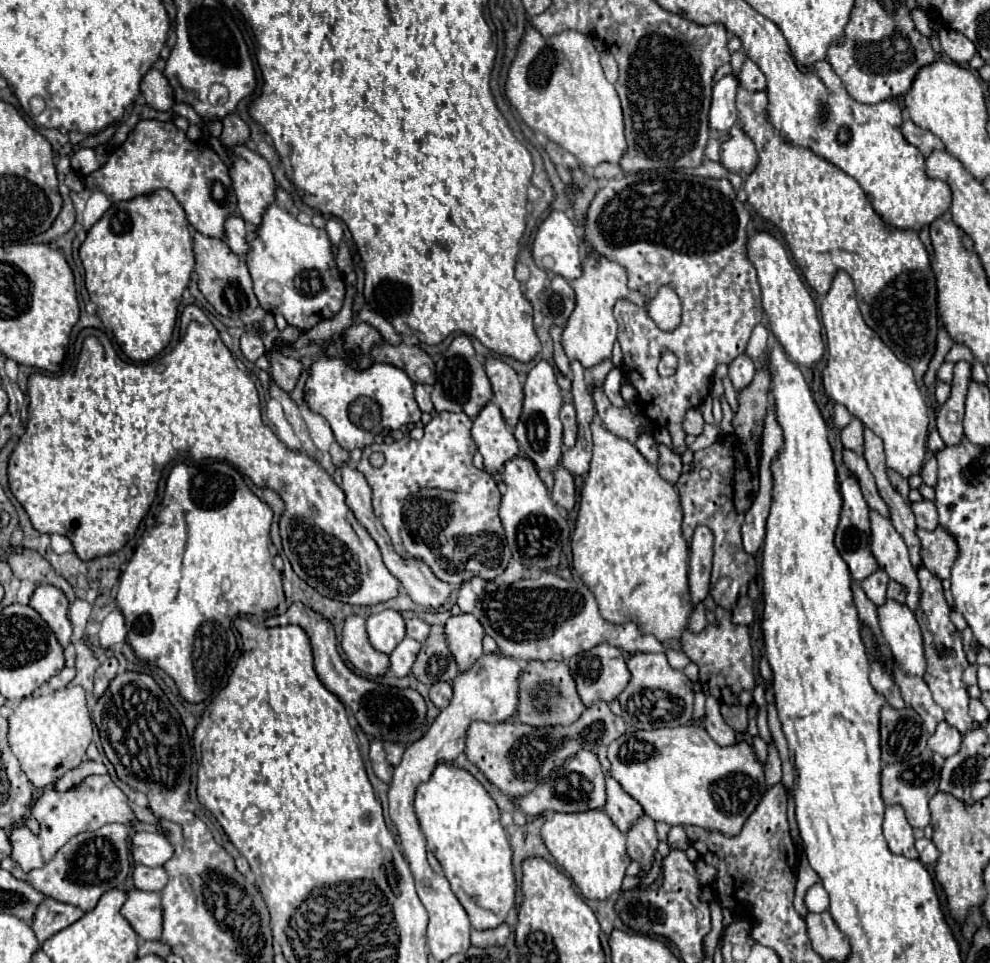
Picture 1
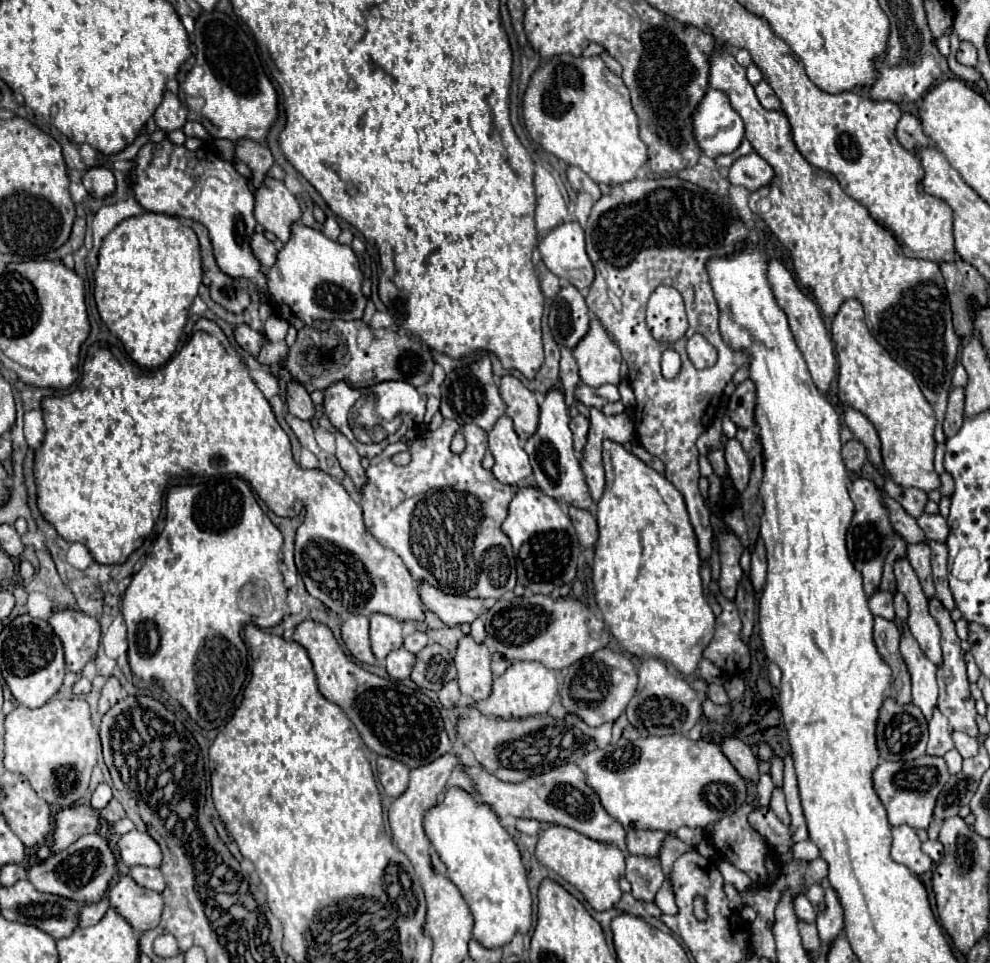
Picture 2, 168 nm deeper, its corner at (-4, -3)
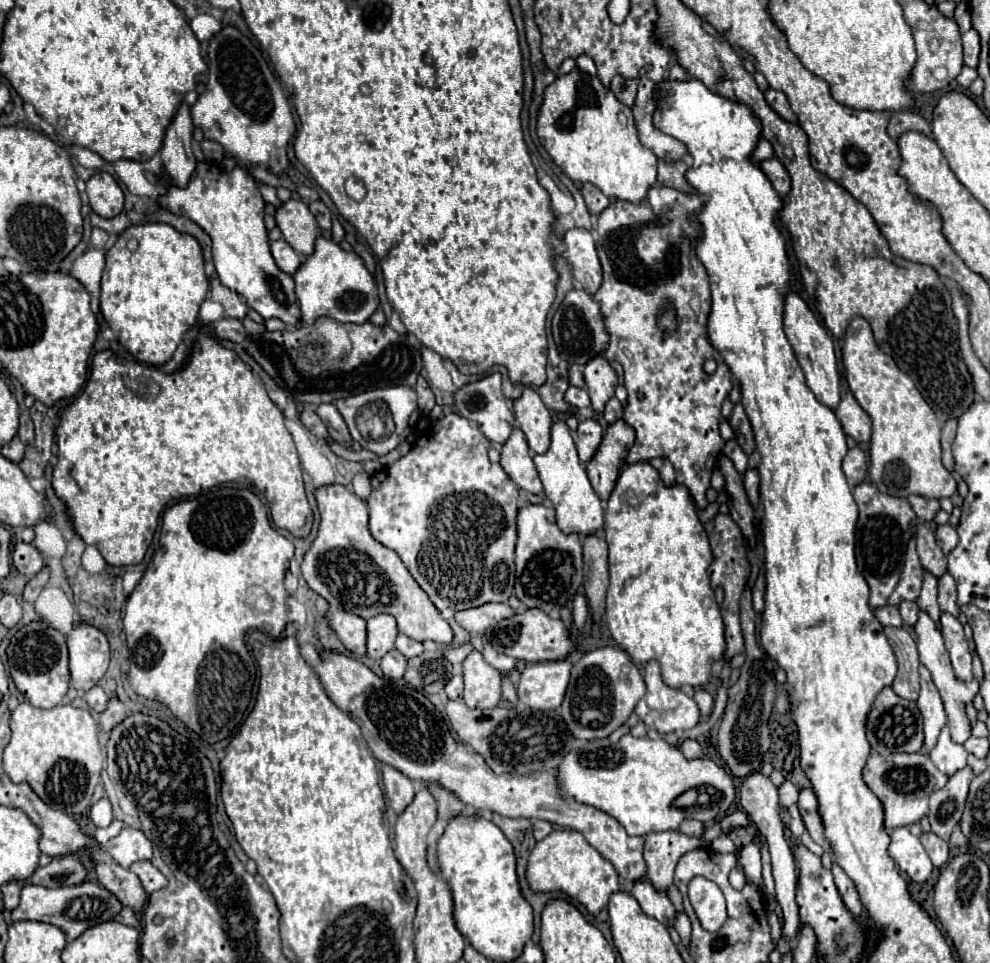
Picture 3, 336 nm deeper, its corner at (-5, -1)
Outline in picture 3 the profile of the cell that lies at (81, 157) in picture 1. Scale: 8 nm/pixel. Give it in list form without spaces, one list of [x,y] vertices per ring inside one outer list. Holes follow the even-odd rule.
[[[98,172],[86,182],[86,194],[92,210],[102,218],[114,218],[124,208],[124,194],[108,172]]]

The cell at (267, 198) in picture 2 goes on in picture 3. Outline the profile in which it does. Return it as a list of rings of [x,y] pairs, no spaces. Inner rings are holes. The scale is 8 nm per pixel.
[[[288,200],[276,212],[276,224],[280,226],[284,240],[302,256],[314,252],[314,242],[318,238],[318,222],[308,206],[300,200]]]

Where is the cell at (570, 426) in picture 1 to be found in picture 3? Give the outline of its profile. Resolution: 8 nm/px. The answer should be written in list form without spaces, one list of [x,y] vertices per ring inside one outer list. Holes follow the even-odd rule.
[[[582,420],[576,430],[576,448],[580,454],[580,460],[586,464],[596,454],[600,442],[604,436],[604,428],[596,420]]]

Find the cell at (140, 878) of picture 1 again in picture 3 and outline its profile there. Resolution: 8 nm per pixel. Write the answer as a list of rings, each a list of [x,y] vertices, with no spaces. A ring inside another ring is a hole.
[[[150,860],[134,862],[134,864],[130,866],[130,870],[140,878],[142,888],[144,888],[148,894],[152,894],[152,892],[156,892],[156,890],[160,890],[160,888],[164,888],[164,886],[168,884],[166,876],[164,876],[158,868],[154,868],[154,866],[150,864]]]

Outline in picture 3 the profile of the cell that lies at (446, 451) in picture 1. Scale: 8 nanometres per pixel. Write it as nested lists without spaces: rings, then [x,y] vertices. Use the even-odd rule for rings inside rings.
[[[446,414],[422,434],[412,450],[390,468],[372,476],[372,494],[368,496],[370,532],[394,550],[410,570],[418,586],[432,598],[438,610],[468,610],[488,602],[506,602],[514,590],[514,546],[518,484],[510,480],[500,464],[488,460],[490,440],[464,416]]]

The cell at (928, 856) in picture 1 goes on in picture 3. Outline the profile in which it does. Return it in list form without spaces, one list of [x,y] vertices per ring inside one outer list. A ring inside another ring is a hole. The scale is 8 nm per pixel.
[[[932,832],[930,834],[922,834],[920,840],[922,840],[922,844],[924,844],[924,848],[926,848],[926,852],[928,852],[928,856],[930,856],[932,864],[934,864],[934,868],[942,868],[950,858],[948,842],[944,842],[942,838],[934,836]]]

